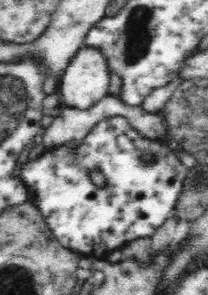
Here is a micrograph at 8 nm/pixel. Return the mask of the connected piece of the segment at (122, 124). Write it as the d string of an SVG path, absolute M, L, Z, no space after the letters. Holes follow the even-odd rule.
M113 116L98 122L80 144L62 144L56 150L46 150L37 159L22 164L18 175L28 186L29 196L34 196L28 200L41 212L58 243L82 256L107 259L114 250L123 248L130 241L151 237L166 219L174 216L188 172L186 166L180 164L176 152L170 150L168 142L162 144L146 139L132 128L126 118ZM90 170L99 170L103 174L104 186L94 185L88 177Z

